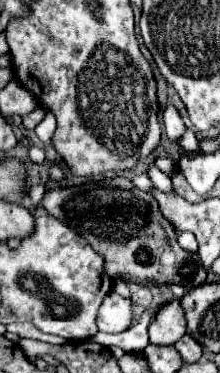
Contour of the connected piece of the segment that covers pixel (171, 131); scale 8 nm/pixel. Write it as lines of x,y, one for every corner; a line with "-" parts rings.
167,102
165,110
163,110
163,126
165,126
165,132
171,142
177,142
181,138
181,134
185,132
185,124
183,124
177,108
171,102

